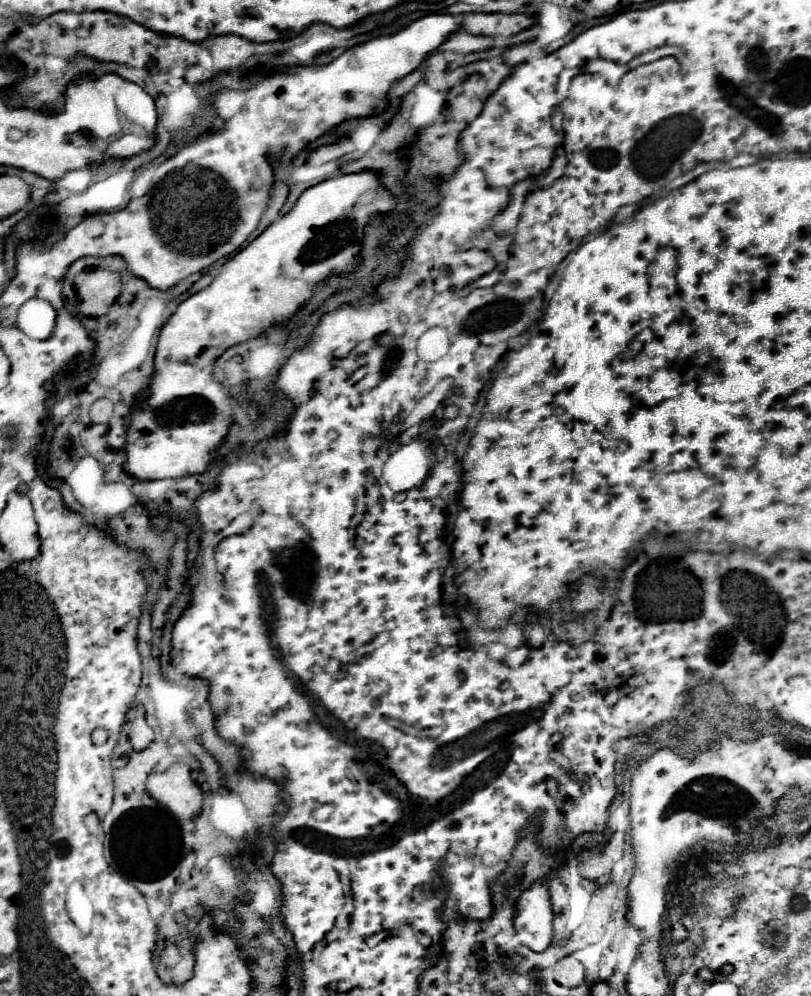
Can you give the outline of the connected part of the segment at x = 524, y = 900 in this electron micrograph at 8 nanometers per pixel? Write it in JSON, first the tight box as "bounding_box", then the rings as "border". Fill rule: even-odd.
{"bounding_box":[514,886,552,952],"border":[[[534,886],[526,890],[520,896],[516,910],[518,916],[514,926],[518,940],[536,952],[546,950],[552,936],[552,906],[546,888]]]}

